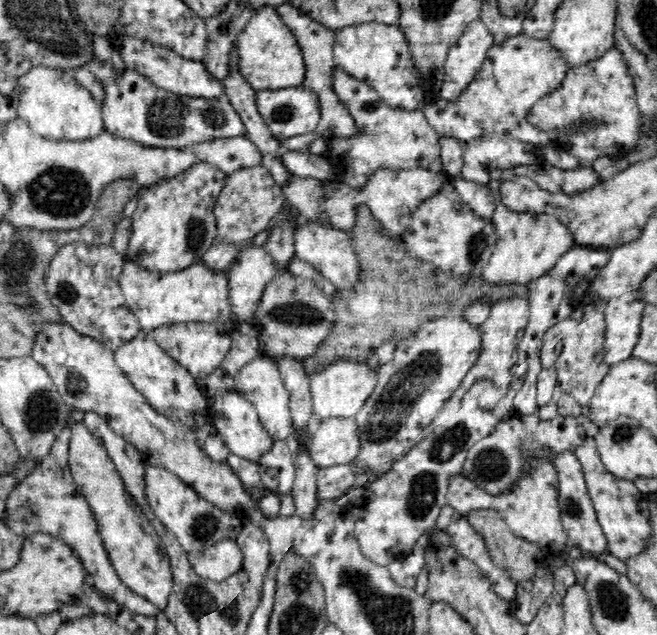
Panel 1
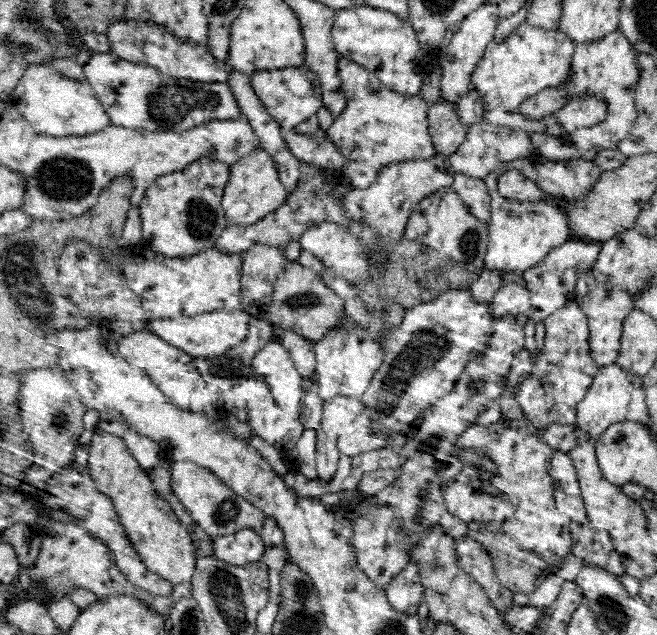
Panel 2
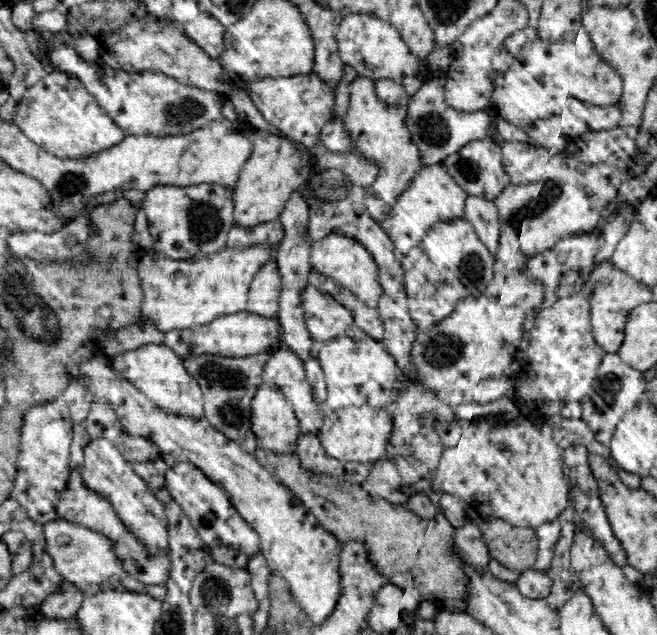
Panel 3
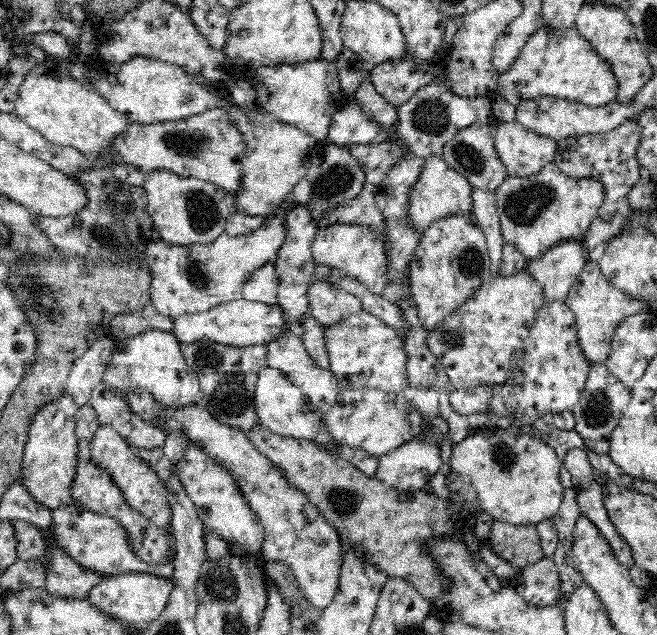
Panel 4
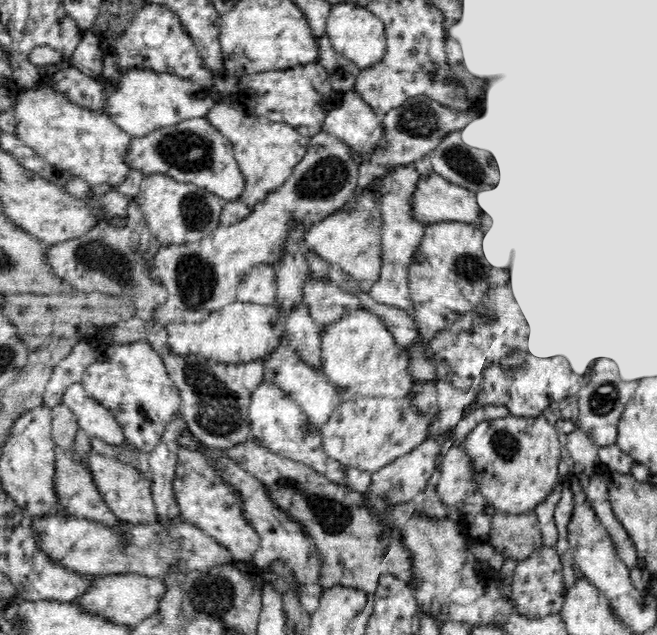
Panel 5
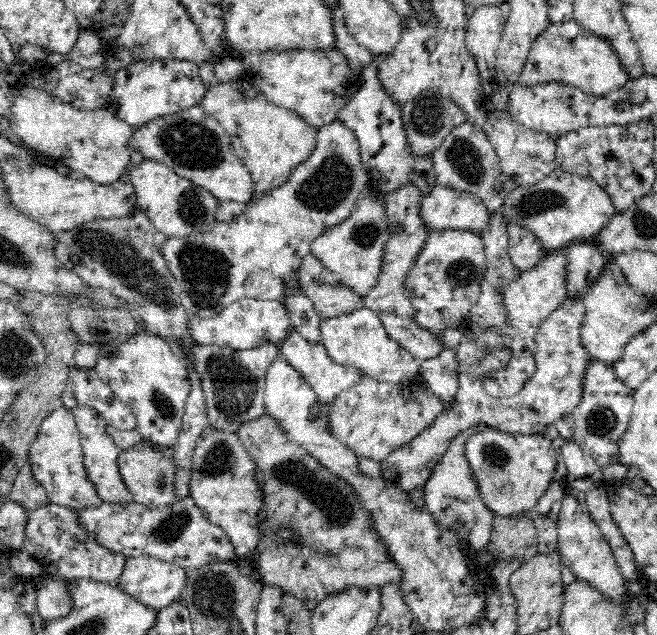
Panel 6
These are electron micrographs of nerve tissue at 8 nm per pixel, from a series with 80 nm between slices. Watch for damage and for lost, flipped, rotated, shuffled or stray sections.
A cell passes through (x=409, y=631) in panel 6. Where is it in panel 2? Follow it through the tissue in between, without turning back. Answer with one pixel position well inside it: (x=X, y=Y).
(x=405, y=593)

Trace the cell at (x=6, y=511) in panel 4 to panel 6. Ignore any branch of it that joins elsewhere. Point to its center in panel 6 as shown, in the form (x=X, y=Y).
(x=27, y=493)

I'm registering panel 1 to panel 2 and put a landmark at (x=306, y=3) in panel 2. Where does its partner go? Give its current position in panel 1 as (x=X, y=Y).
(x=307, y=22)

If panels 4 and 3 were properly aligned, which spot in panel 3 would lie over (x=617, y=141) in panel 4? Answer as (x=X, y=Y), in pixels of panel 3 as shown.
(x=627, y=133)

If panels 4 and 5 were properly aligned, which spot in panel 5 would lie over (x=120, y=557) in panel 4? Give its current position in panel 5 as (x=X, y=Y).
(x=97, y=567)

